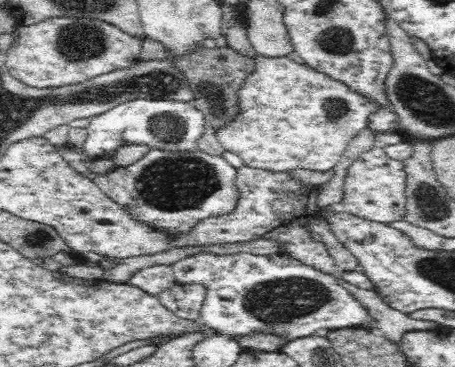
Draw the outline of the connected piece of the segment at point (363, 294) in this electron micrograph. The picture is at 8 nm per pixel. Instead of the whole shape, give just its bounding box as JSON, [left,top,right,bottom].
[338,279,439,347]

